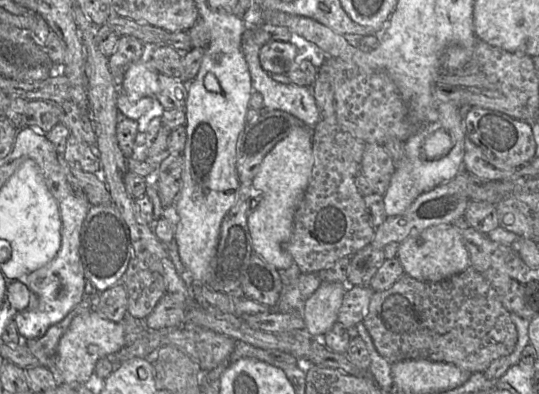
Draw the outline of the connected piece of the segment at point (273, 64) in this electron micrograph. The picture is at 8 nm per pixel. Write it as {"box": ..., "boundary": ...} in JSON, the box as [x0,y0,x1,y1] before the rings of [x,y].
{"box":[259,41,299,74],"boundary":[[[270,41],[259,50],[261,67],[269,74],[286,74],[299,53],[298,41]]]}

